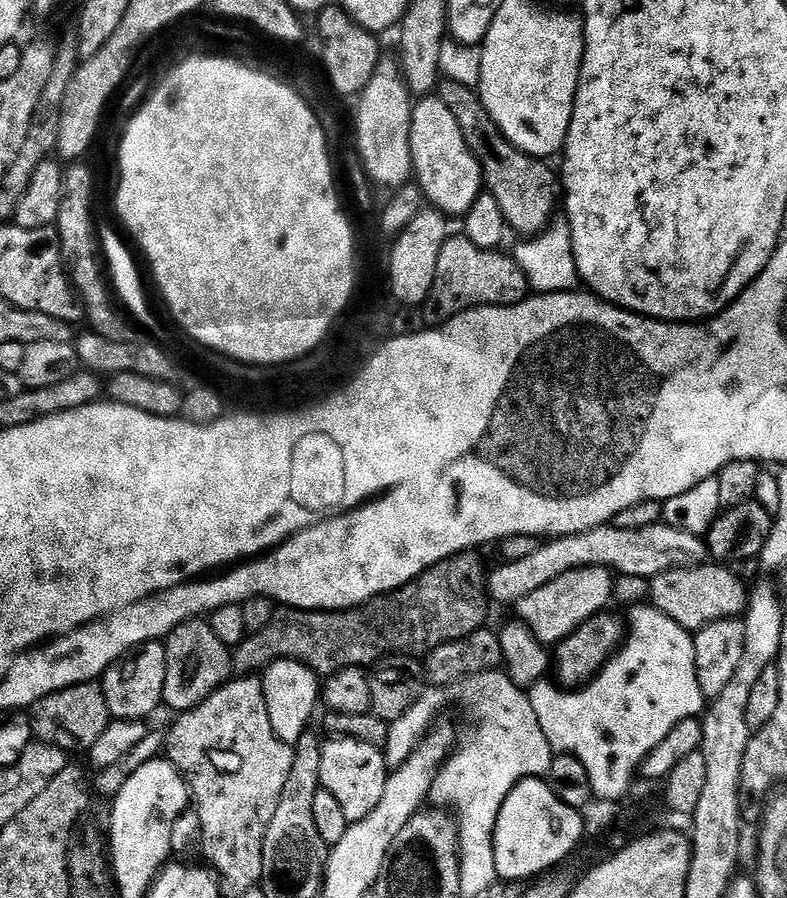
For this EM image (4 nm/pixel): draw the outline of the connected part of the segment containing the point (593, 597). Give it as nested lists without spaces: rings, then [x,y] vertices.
[[[579,568],[546,582],[514,604],[519,623],[525,624],[545,646],[555,646],[578,630],[587,620],[601,615],[614,600],[614,576],[607,568]]]

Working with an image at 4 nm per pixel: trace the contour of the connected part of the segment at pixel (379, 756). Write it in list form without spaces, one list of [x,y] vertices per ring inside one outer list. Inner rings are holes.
[[[332,738],[322,747],[322,766],[320,767],[320,786],[330,794],[334,794],[334,799],[342,805],[349,824],[357,824],[382,798],[382,793],[386,791],[386,782],[390,775],[387,760],[384,758],[383,751],[374,746],[366,746],[366,742],[357,740],[345,740],[343,738]]]

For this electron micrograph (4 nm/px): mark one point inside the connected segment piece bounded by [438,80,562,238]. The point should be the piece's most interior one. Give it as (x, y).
(528, 192)

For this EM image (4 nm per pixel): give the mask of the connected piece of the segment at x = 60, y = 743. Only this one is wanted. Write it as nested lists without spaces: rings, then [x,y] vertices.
[[[96,682],[75,684],[54,694],[46,694],[37,704],[32,705],[30,719],[33,737],[39,743],[60,748],[66,754],[87,753],[94,746],[94,742],[102,738],[110,722],[104,689]]]

